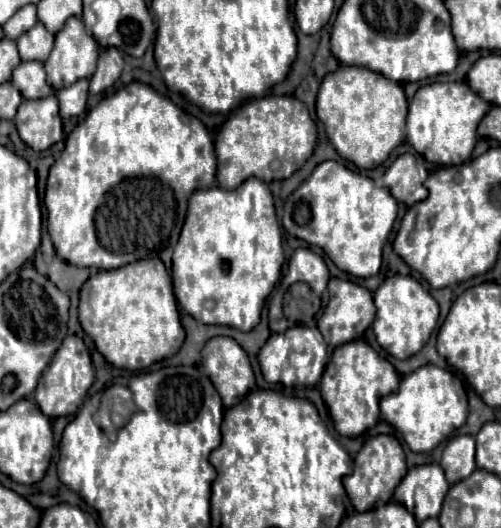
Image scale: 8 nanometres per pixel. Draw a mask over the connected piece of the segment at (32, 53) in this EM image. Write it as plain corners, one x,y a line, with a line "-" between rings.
37,22
33,30
27,30
25,34
21,34
21,38
17,38
17,48
23,62
29,62
29,60
45,62
53,50
53,34
49,34
45,26

